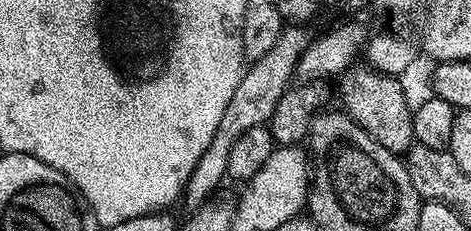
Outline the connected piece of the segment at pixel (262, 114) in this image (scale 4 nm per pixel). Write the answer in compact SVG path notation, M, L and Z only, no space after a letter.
M285 28L280 38L274 43L274 47L270 47L270 51L262 55L262 59L253 61L247 66L234 95L230 95L230 103L226 103L226 112L222 114L222 119L218 122L218 131L214 131L214 139L210 139L210 147L202 151L202 159L198 159L188 182L184 184L183 204L195 207L209 200L219 190L216 188L219 187L220 180L223 182L227 178L230 150L233 149L234 142L245 131L250 131L250 127L267 125L272 120L274 107L278 107L278 99L282 99L284 90L289 88L298 59L308 46L310 34L304 29L307 28Z

